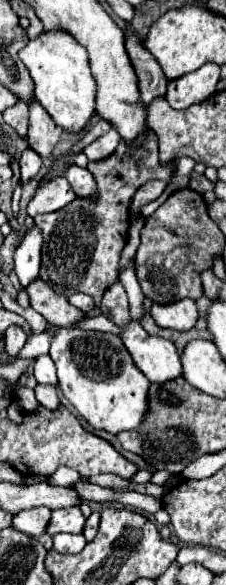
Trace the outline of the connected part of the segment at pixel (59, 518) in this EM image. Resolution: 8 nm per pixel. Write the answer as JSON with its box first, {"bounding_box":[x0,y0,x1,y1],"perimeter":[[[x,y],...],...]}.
{"bounding_box":[48,505,86,535],"perimeter":[[[78,505],[66,507],[66,509],[56,509],[52,511],[52,521],[48,525],[48,535],[54,533],[82,533],[84,531],[86,517],[82,515]]]}

